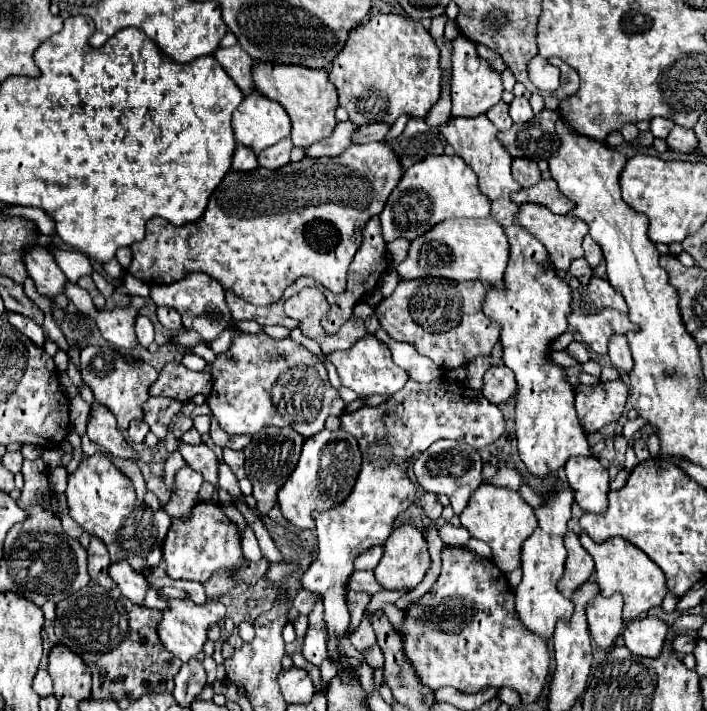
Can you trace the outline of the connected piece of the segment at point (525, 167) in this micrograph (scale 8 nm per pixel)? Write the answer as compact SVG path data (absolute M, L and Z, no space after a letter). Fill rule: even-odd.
M513 158L513 178L523 186L535 186L541 180L541 172L533 160L527 158Z

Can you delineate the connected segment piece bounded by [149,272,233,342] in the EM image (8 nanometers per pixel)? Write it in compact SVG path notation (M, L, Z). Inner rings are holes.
M201 272L199 274L189 274L183 280L177 280L173 284L151 286L149 298L155 302L155 306L163 304L167 308L175 308L183 318L183 326L199 332L205 342L217 340L219 334L225 332L227 328L231 328L231 324L233 324L231 310L229 310L227 300L225 300L225 290L221 288L221 284L217 284L217 280L213 280L211 276L205 276ZM181 304L191 304L191 306L181 312Z

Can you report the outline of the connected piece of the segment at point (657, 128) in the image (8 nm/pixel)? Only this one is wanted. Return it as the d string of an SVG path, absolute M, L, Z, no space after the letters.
M653 118L653 120L651 120L651 132L653 132L653 136L657 136L657 138L667 138L667 134L671 132L673 126L675 126L675 124L673 124L671 120L665 120L665 118Z

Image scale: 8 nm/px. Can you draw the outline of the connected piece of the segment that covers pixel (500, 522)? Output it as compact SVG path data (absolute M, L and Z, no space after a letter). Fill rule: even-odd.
M484 464L481 486L471 494L469 506L465 512L461 512L459 520L473 538L479 538L489 544L489 548L493 550L493 562L497 564L497 568L503 574L509 574L511 570L519 568L521 544L537 528L537 518L533 514L533 508L517 492L489 484L488 481L496 474L497 470L497 466Z

